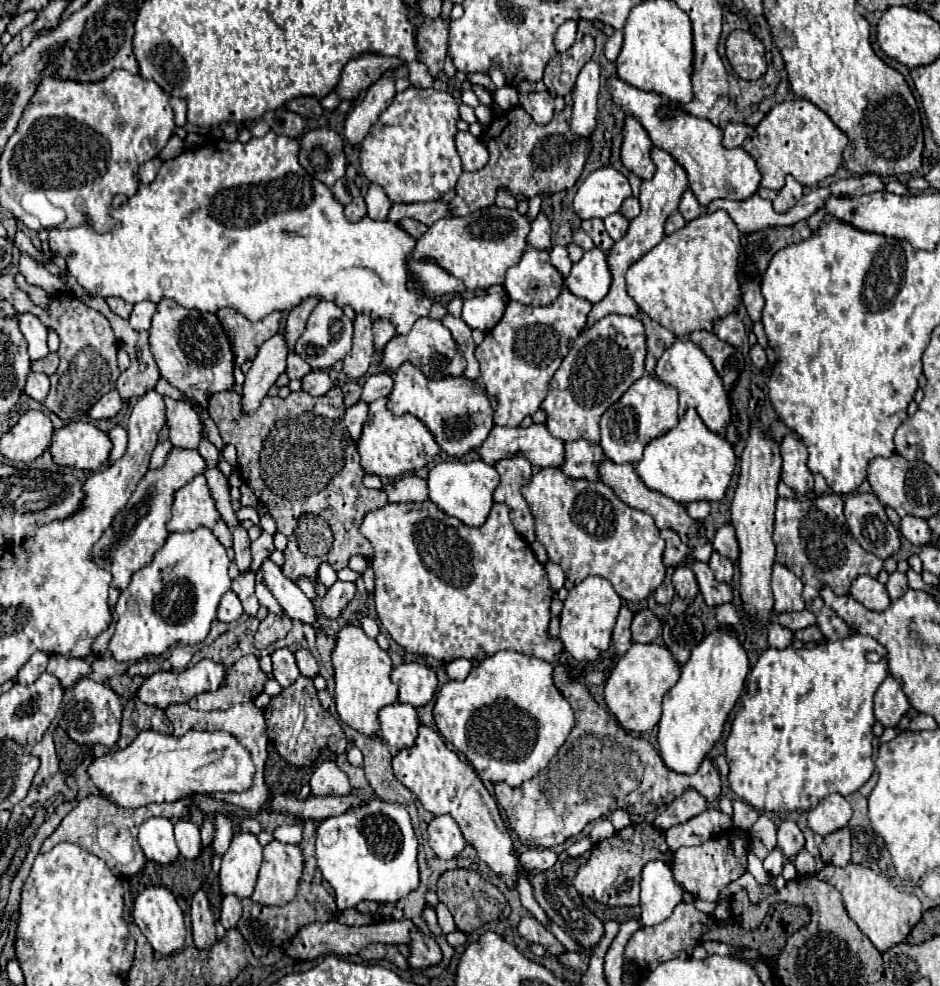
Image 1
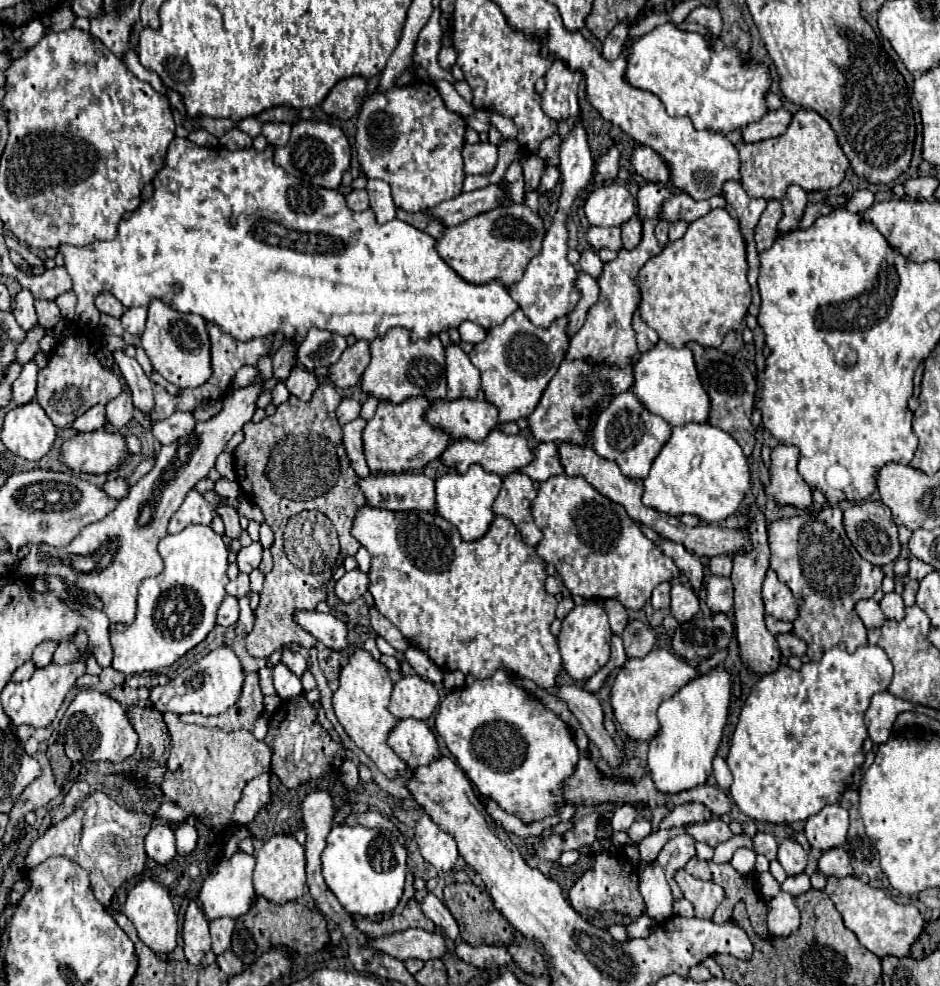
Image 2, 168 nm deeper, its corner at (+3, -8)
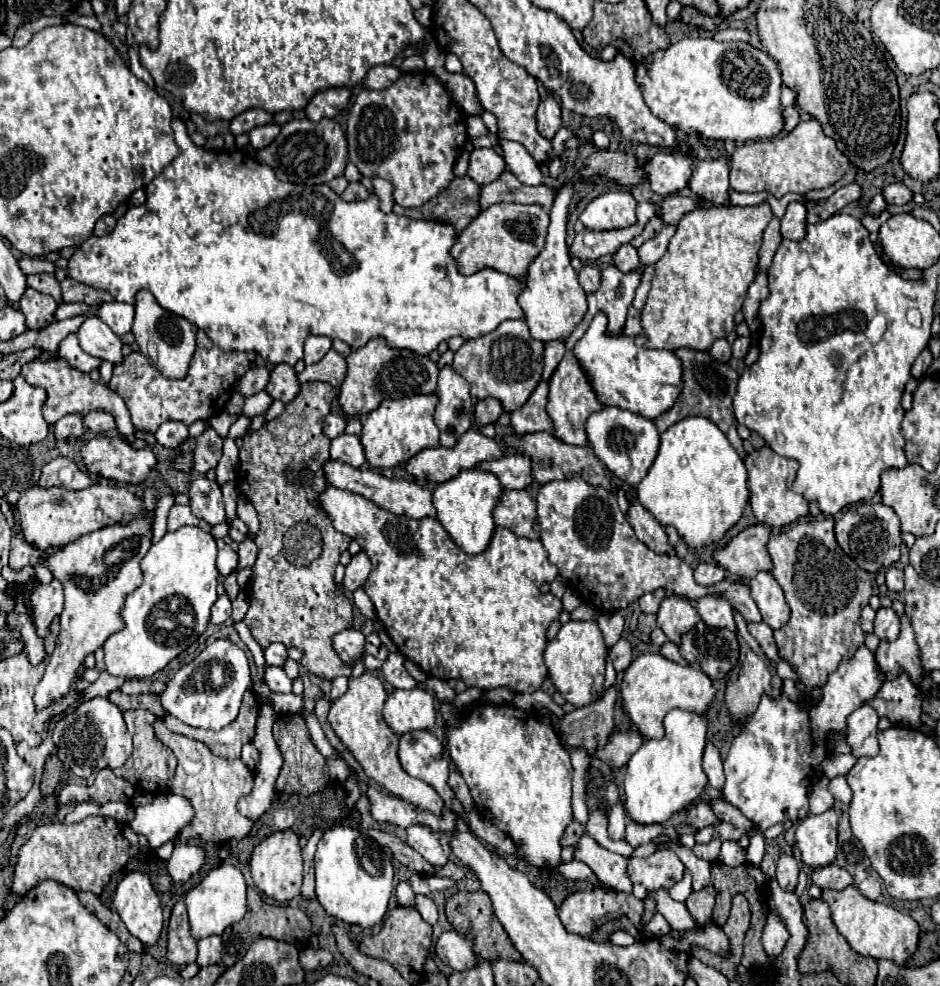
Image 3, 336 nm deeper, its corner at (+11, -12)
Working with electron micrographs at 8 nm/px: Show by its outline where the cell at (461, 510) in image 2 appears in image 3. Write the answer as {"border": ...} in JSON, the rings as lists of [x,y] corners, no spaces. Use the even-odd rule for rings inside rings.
{"border":[[[464,469],[456,477],[440,483],[434,491],[434,507],[438,511],[438,521],[444,525],[444,529],[450,533],[450,537],[456,541],[458,547],[462,547],[466,553],[484,553],[490,545],[490,539],[494,535],[494,519],[492,511],[496,503],[500,503],[502,497],[502,483],[492,475],[490,471],[482,469]]]}

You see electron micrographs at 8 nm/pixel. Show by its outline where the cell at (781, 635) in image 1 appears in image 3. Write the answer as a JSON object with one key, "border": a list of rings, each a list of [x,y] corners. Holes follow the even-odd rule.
{"border":[[[783,660],[776,665],[776,673],[782,680],[791,679],[794,682],[800,680],[797,673]]]}

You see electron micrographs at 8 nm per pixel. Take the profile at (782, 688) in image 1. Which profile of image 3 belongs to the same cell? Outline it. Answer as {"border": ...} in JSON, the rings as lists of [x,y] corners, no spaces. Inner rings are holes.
{"border":[[[862,645],[852,659],[840,663],[838,671],[828,677],[822,699],[812,707],[800,707],[786,695],[778,699],[762,697],[756,713],[744,723],[740,735],[732,741],[724,759],[726,785],[722,797],[738,807],[748,819],[758,825],[755,838],[750,838],[746,860],[757,867],[765,854],[764,831],[776,823],[798,821],[808,813],[808,785],[820,773],[820,763],[826,755],[824,739],[832,731],[846,729],[846,717],[866,699],[872,699],[882,687],[882,675],[872,651]]]}

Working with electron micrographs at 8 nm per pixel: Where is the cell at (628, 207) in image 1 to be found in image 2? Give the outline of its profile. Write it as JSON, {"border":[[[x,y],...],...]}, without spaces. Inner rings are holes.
{"border":[[[638,215],[632,217],[632,219],[628,219],[626,223],[622,223],[620,229],[622,229],[622,243],[624,243],[624,247],[626,249],[636,247],[638,241],[640,241],[640,235],[642,235],[642,227],[640,227]]]}

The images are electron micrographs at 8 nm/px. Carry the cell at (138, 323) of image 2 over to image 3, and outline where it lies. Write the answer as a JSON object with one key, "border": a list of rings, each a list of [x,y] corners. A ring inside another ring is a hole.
{"border":[[[110,301],[110,303],[102,303],[98,307],[98,317],[116,333],[116,335],[124,335],[132,329],[132,321],[134,321],[134,305],[128,303],[118,303],[118,301]]]}

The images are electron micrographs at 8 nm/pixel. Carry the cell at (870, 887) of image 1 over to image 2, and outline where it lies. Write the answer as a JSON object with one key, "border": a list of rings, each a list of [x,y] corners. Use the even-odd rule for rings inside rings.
{"border":[[[828,877],[826,889],[830,899],[834,901],[836,909],[840,911],[844,925],[858,937],[858,941],[878,957],[894,955],[894,957],[906,957],[910,953],[912,943],[918,939],[918,935],[924,929],[924,919],[920,917],[918,909],[914,905],[900,905],[892,901],[882,889],[874,889],[866,883],[862,883],[858,877]]]}

